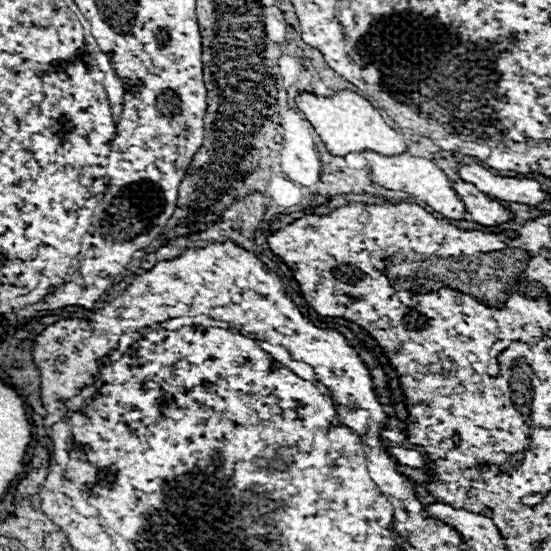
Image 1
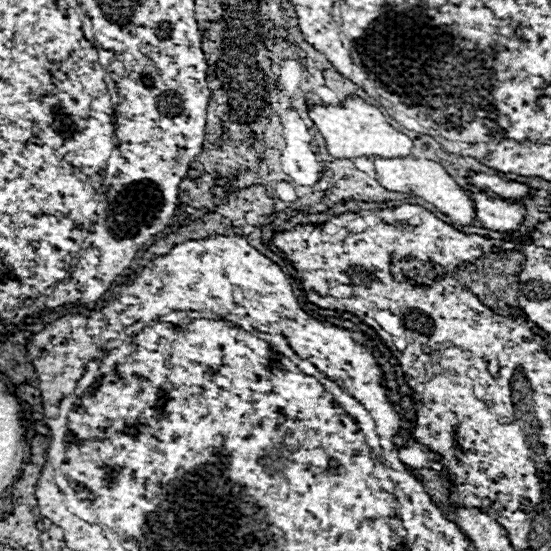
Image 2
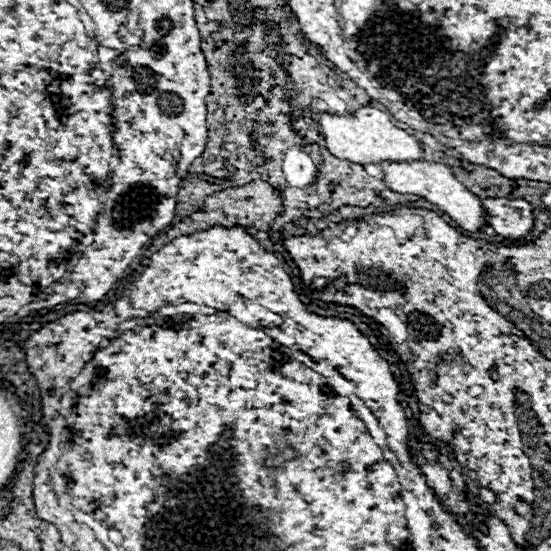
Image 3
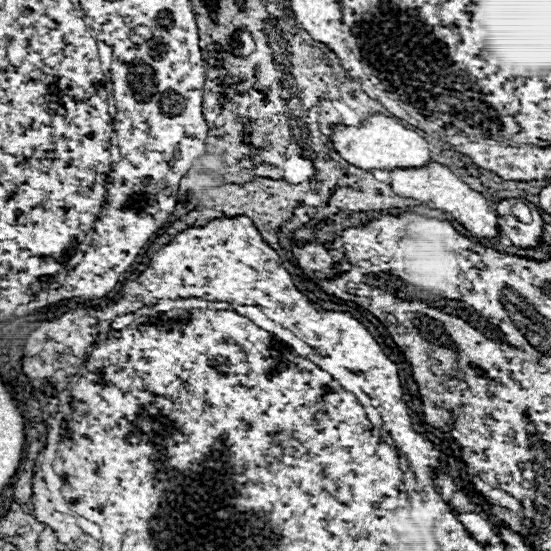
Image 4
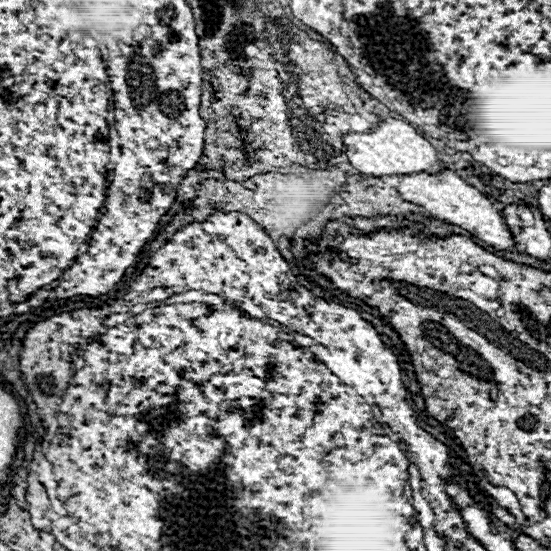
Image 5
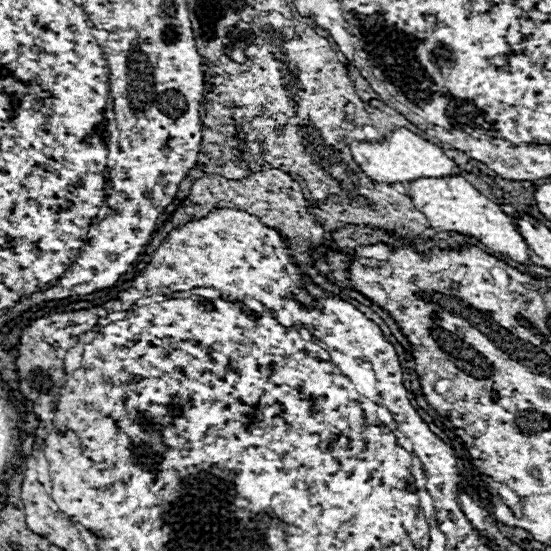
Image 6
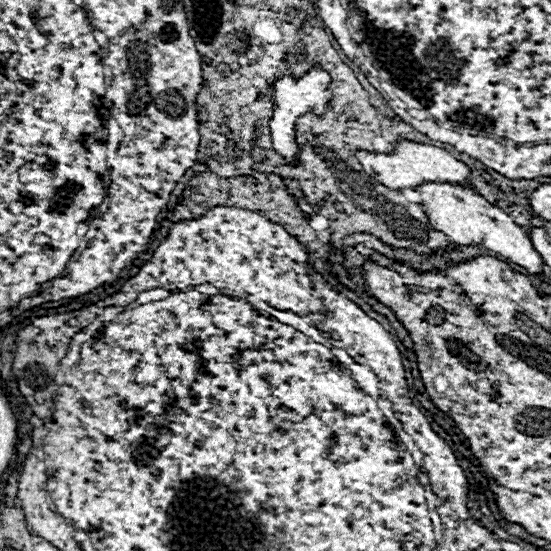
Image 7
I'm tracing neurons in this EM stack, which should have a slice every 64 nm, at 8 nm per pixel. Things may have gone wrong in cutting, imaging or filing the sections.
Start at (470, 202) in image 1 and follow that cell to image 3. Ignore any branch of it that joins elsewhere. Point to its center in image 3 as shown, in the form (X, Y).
(511, 219)

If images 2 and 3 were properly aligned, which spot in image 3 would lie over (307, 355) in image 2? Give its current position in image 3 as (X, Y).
(307, 355)

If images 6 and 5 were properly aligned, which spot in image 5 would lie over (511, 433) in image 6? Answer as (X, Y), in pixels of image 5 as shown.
(511, 433)

